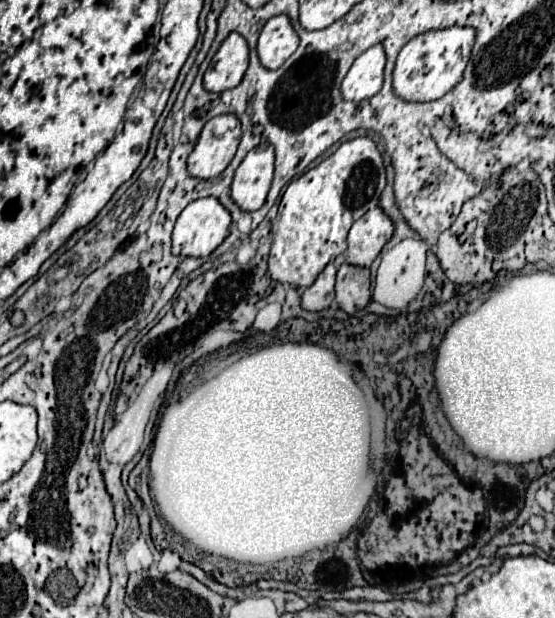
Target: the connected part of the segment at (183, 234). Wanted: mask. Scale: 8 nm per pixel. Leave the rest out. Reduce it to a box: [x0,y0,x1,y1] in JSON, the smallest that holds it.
[173,196,231,258]

